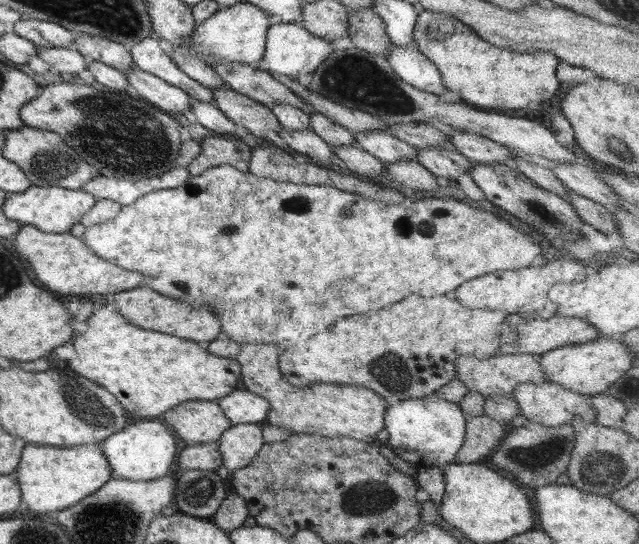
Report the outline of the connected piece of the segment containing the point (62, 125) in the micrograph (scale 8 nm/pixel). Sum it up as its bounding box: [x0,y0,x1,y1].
[20,81,185,179]

